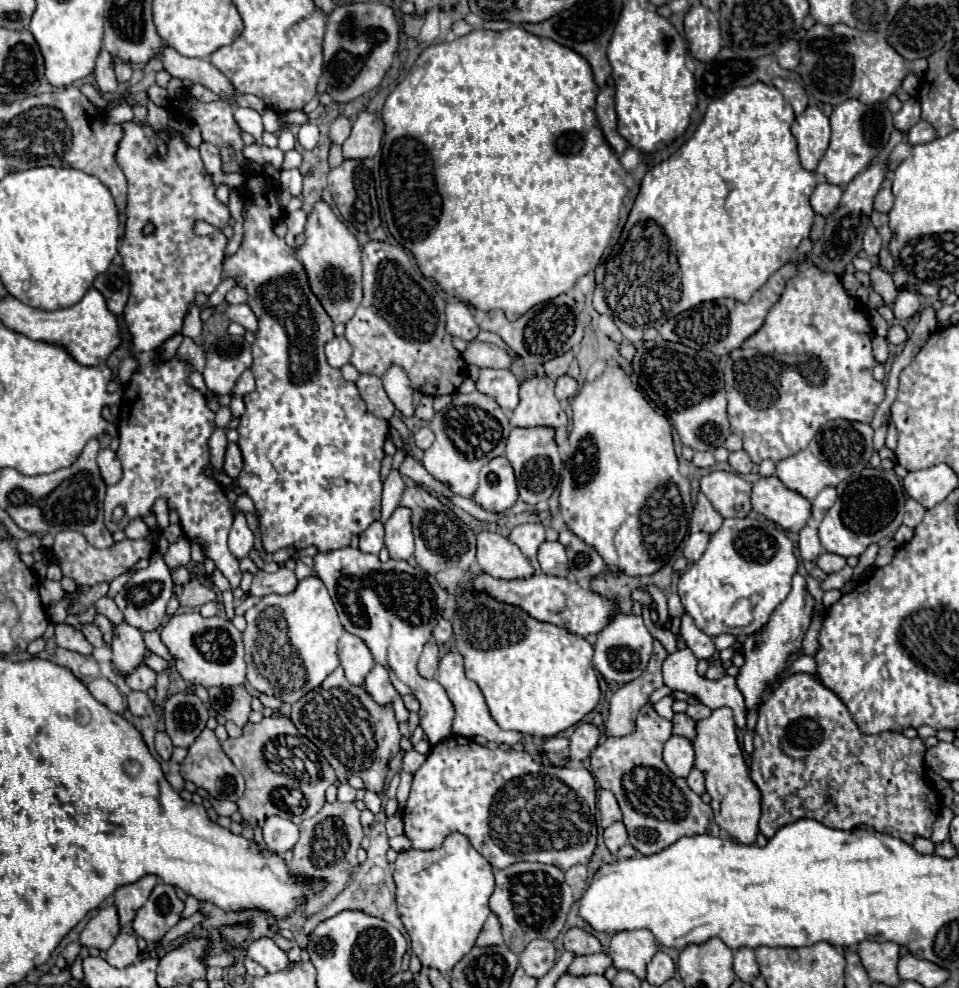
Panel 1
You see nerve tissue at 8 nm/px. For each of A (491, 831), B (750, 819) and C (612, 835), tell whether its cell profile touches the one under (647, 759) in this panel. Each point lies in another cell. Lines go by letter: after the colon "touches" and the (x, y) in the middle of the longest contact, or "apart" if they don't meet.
A: touches (594, 778)
B: touches (714, 818)
C: touches (626, 831)

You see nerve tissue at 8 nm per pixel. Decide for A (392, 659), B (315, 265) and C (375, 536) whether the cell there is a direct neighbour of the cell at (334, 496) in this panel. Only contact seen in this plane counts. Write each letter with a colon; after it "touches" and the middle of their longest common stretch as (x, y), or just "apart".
A: touches (333, 549)
B: touches (310, 287)
C: touches (367, 527)

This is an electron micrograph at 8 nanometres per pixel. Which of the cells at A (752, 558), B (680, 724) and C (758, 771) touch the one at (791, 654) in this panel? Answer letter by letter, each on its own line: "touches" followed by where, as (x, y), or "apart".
A: touches (776, 607)
B: apart
C: touches (764, 696)

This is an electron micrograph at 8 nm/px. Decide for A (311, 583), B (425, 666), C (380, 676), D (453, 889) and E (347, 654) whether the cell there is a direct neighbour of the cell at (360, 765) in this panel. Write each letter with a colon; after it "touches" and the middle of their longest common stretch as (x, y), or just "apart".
A: touches (317, 686)
B: apart
C: touches (375, 701)
D: apart
E: touches (347, 678)

